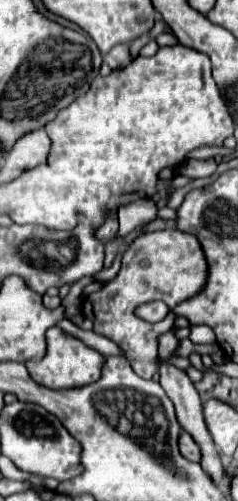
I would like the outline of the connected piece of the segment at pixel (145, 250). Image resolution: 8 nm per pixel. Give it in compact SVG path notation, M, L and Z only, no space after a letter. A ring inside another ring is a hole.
M163 229L153 233L143 233L135 237L123 253L121 269L115 279L105 283L97 293L87 297L93 309L93 323L95 333L115 341L127 355L133 371L143 377L151 379L157 373L157 349L159 337L173 327L175 313L171 311L179 301L193 297L203 287L207 279L207 263L203 257L203 249L199 249L199 241L195 235L183 233L179 229ZM161 299L167 303L169 313L165 321L147 323L133 315L133 309L141 303Z

